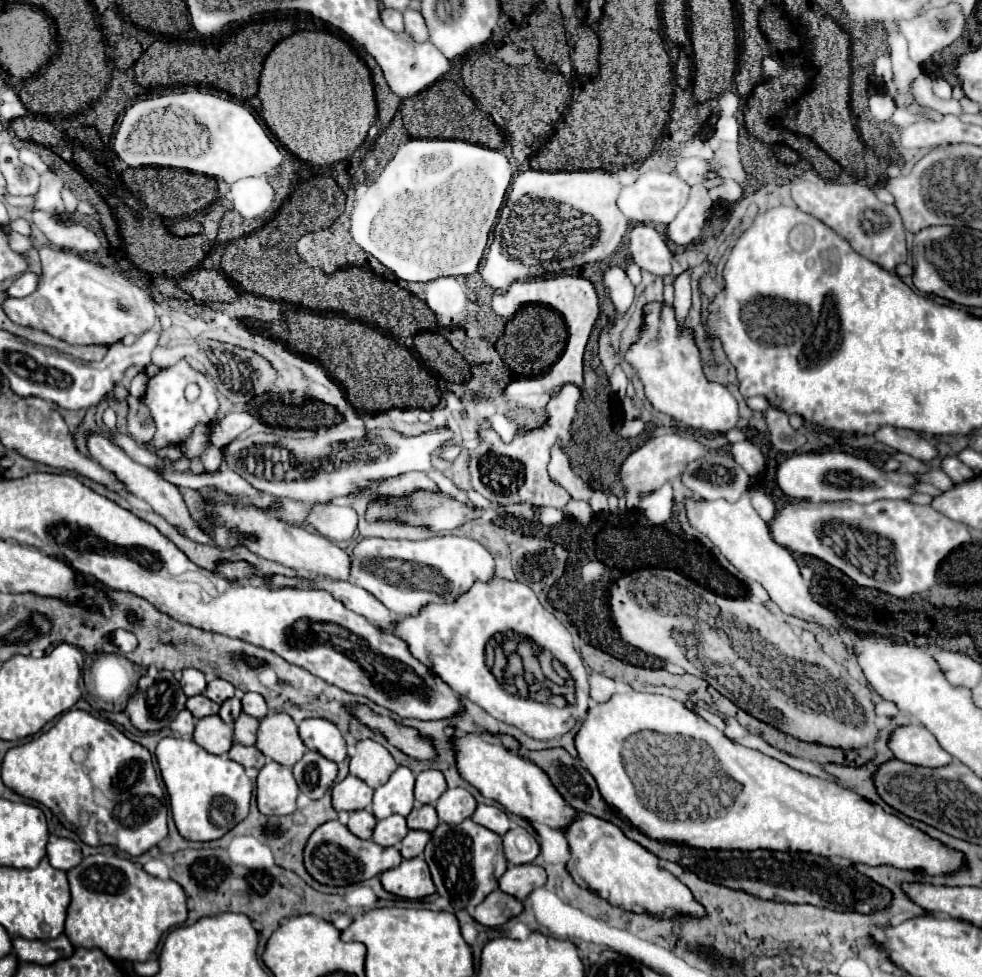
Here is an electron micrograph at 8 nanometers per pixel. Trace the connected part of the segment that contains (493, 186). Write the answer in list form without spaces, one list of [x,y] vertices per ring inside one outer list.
[[[410,138],[408,142],[400,144],[396,154],[392,156],[392,160],[384,166],[384,170],[366,186],[362,186],[358,190],[358,200],[356,206],[352,210],[352,236],[356,240],[356,244],[370,252],[374,258],[378,258],[390,272],[396,274],[396,278],[406,280],[406,282],[428,282],[440,276],[468,276],[472,272],[478,270],[478,262],[484,254],[486,242],[488,242],[488,234],[494,226],[494,222],[498,220],[498,212],[500,206],[504,204],[504,196],[508,186],[512,184],[512,178],[516,174],[516,168],[512,166],[512,162],[508,160],[508,156],[500,150],[492,150],[480,144],[470,144],[464,140],[424,140],[424,138]]]

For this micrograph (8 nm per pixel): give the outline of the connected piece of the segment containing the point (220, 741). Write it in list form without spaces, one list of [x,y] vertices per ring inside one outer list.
[[[206,716],[196,722],[194,742],[210,754],[226,754],[234,742],[232,726],[222,722],[220,716]]]

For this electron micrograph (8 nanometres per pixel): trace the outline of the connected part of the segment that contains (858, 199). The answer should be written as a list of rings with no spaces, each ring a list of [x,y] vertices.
[[[796,180],[792,184],[792,198],[802,212],[824,222],[836,234],[846,238],[858,254],[872,260],[880,268],[894,272],[900,262],[906,262],[906,256],[908,256],[906,234],[904,234],[904,226],[898,210],[894,206],[882,204],[866,184],[862,182],[834,184],[824,180],[814,184],[806,180]]]

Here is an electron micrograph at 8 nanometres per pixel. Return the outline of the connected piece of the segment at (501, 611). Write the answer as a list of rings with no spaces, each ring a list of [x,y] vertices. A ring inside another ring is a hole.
[[[494,576],[494,580],[480,582],[476,580],[470,592],[458,596],[458,600],[450,604],[426,604],[418,616],[398,618],[398,624],[388,630],[392,636],[406,640],[410,654],[420,660],[420,648],[428,654],[430,668],[460,696],[482,706],[490,716],[512,724],[524,730],[528,736],[538,740],[550,740],[568,732],[576,720],[588,710],[588,672],[580,654],[574,650],[570,632],[562,626],[562,622],[548,612],[540,602],[534,590],[522,582],[504,580]],[[514,632],[529,637],[534,644],[541,646],[562,663],[575,683],[575,702],[564,707],[553,706],[548,702],[536,702],[511,694],[500,686],[496,677],[486,665],[486,656],[482,648],[495,634]]]

